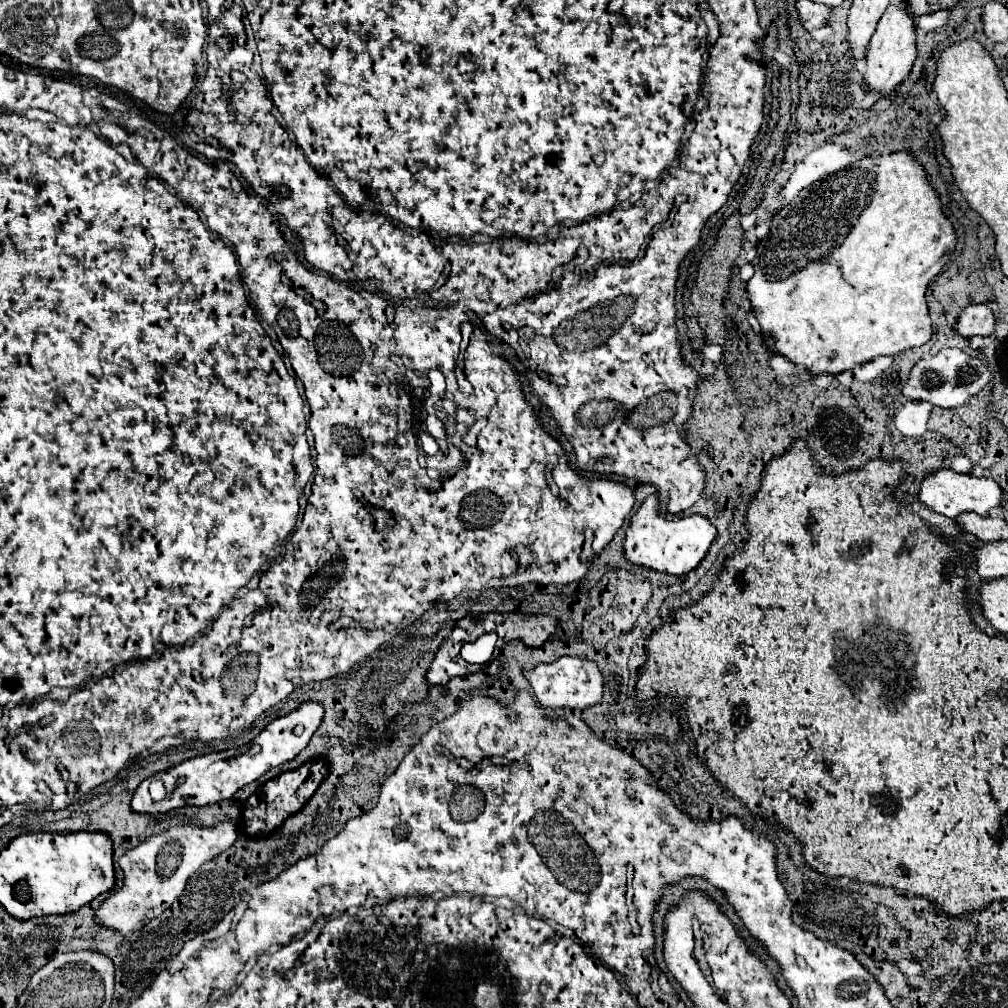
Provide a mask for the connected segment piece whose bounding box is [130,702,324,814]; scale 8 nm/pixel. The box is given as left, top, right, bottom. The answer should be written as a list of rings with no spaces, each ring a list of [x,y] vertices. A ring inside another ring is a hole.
[[[304,702],[298,706],[298,710],[290,712],[284,718],[276,718],[274,722],[270,722],[254,740],[250,746],[246,748],[230,748],[226,752],[214,752],[208,756],[196,756],[190,760],[180,762],[178,766],[166,770],[166,772],[158,772],[150,778],[146,778],[134,792],[134,798],[130,802],[132,810],[138,814],[166,814],[170,810],[182,808],[182,806],[208,806],[208,804],[216,804],[220,800],[232,798],[240,788],[244,788],[246,784],[258,780],[262,774],[266,774],[272,768],[282,766],[284,762],[290,762],[298,756],[300,750],[304,750],[312,738],[312,734],[316,732],[316,728],[320,726],[324,716],[324,708],[322,704],[316,702]],[[152,780],[162,780],[164,788],[166,788],[166,798],[162,802],[154,802],[148,794],[148,784]]]

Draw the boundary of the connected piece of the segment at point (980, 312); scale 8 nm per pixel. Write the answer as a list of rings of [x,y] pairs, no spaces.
[[[970,304],[962,310],[954,326],[956,334],[964,338],[990,336],[994,330],[994,314],[988,304]]]

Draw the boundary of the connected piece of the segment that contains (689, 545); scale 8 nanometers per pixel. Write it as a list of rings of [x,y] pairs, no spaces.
[[[650,494],[630,518],[622,548],[624,548],[626,560],[634,566],[650,568],[650,570],[672,574],[672,576],[682,576],[700,564],[714,536],[716,536],[716,528],[704,516],[698,516],[698,514],[684,516],[684,518],[660,516],[658,496]]]

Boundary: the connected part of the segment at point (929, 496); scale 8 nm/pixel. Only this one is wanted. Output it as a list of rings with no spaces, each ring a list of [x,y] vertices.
[[[940,468],[940,470],[934,470],[924,476],[924,480],[920,482],[918,500],[924,506],[928,506],[930,510],[944,514],[948,518],[956,518],[964,512],[976,512],[980,516],[988,516],[994,508],[1000,506],[1002,490],[992,478],[976,478],[976,476],[968,476],[968,474],[958,474],[948,468]]]

